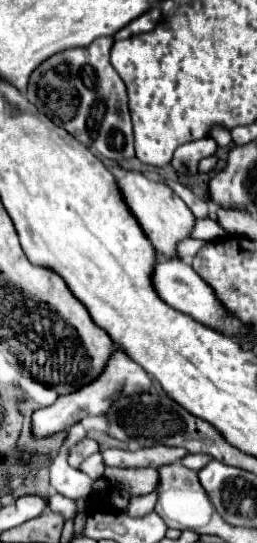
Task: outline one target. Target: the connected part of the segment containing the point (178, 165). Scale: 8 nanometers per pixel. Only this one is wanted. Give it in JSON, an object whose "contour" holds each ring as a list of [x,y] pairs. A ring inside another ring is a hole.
{"contour":[[[201,138],[193,140],[189,144],[183,144],[175,150],[175,156],[171,160],[173,168],[179,174],[197,174],[197,162],[205,156],[213,156],[217,150],[217,142],[213,138]]]}

